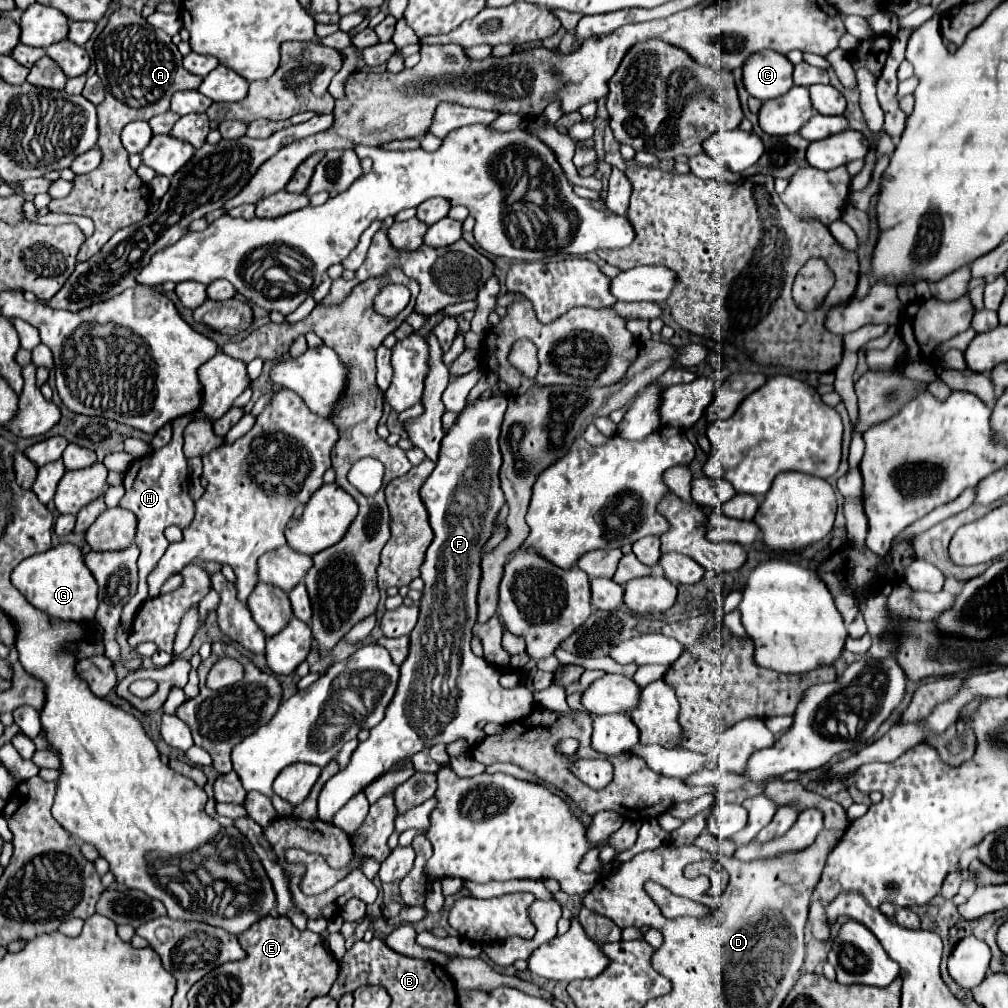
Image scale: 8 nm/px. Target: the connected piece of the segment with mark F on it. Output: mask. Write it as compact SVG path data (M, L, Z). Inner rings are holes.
M491 396L487 400L477 398L475 404L469 404L459 414L455 426L449 428L441 442L441 452L435 470L427 478L421 488L423 504L429 512L429 522L435 532L435 538L425 554L425 562L421 568L421 578L425 580L425 590L421 598L421 614L419 622L409 634L411 652L407 660L401 664L401 678L395 698L391 700L385 718L371 728L371 734L365 742L359 742L357 750L351 756L347 768L339 770L333 778L327 780L319 794L319 810L317 818L323 822L333 822L333 816L367 784L371 784L381 774L389 772L397 760L411 758L413 754L427 750L435 744L449 744L457 738L465 738L469 746L483 740L483 730L477 728L479 722L497 722L509 724L527 716L533 708L533 694L525 686L517 686L513 690L503 688L499 684L499 670L493 668L485 658L479 658L471 652L471 628L477 620L477 586L479 586L479 562L481 548L491 536L493 520L499 514L505 498L499 488L499 468L501 468L501 452L499 452L499 428L503 422L503 412L507 410L505 396Z

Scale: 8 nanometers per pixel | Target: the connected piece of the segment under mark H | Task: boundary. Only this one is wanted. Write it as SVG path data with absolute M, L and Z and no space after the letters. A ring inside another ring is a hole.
M195 412L173 420L173 438L171 438L171 442L167 446L163 446L161 450L153 452L151 456L137 458L125 474L125 482L123 482L125 496L121 498L119 506L131 510L137 516L135 544L141 550L139 562L137 562L139 564L139 590L123 607L120 619L121 625L126 626L129 630L133 624L135 614L147 600L147 576L157 566L157 562L161 560L161 556L165 554L165 550L169 546L163 530L171 524L175 524L179 528L185 528L193 520L195 502L189 496L189 470L187 470L187 458L183 454L183 430L193 420L193 416L195 416Z

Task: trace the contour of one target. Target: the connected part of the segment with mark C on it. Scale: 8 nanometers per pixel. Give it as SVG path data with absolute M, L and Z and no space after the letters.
M777 52L749 56L743 66L743 84L747 92L761 102L779 98L793 86L793 64Z

